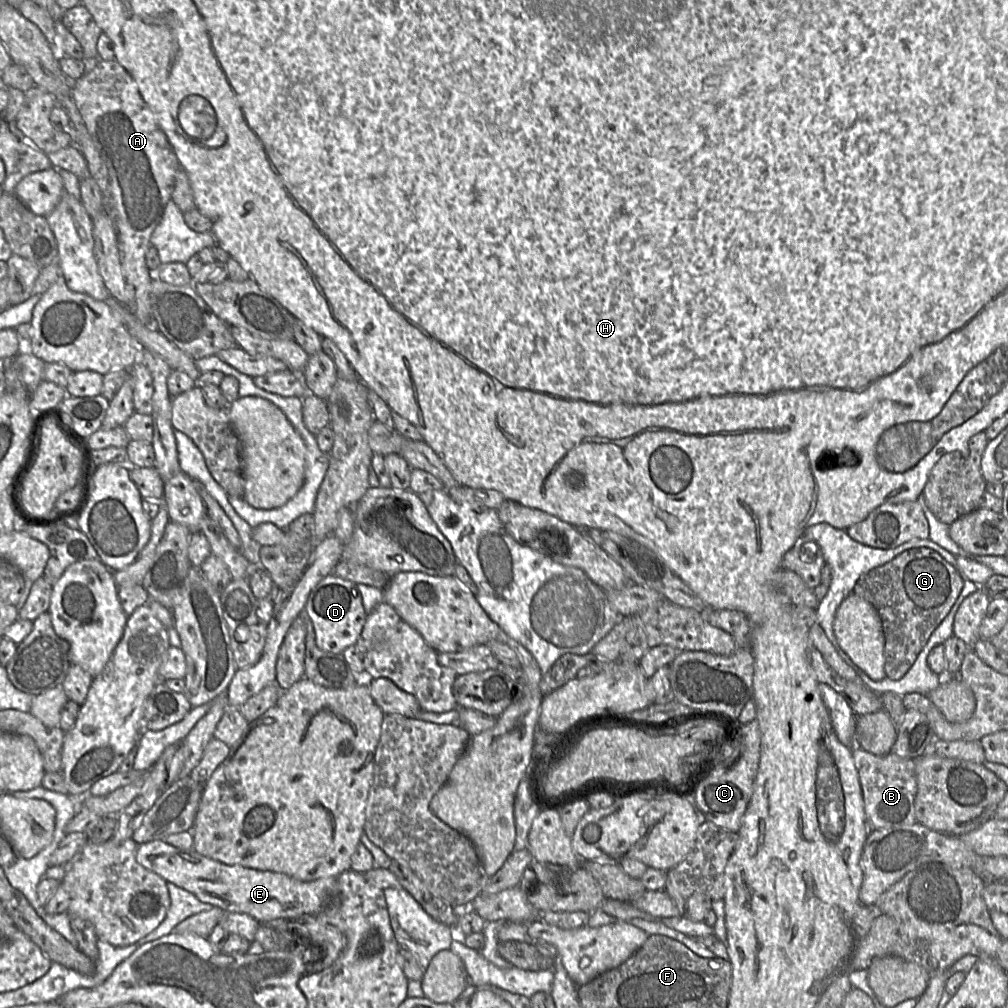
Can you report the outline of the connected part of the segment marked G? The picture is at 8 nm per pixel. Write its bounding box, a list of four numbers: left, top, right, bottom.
[853,547,965,680]

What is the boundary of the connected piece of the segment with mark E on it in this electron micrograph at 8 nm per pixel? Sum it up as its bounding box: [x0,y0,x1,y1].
[135,840,338,923]

